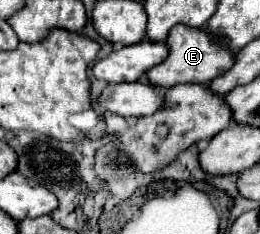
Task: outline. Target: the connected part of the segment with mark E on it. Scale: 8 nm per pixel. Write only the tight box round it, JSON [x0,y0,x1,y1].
[145,25,233,89]

